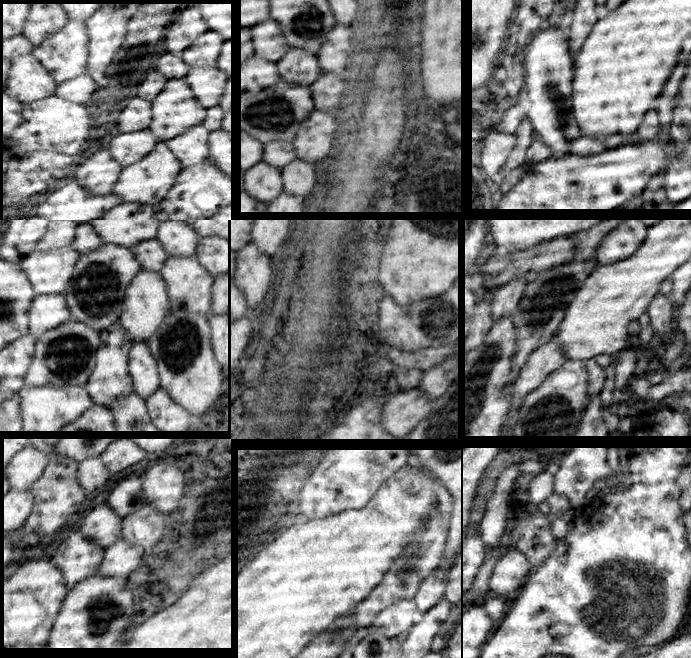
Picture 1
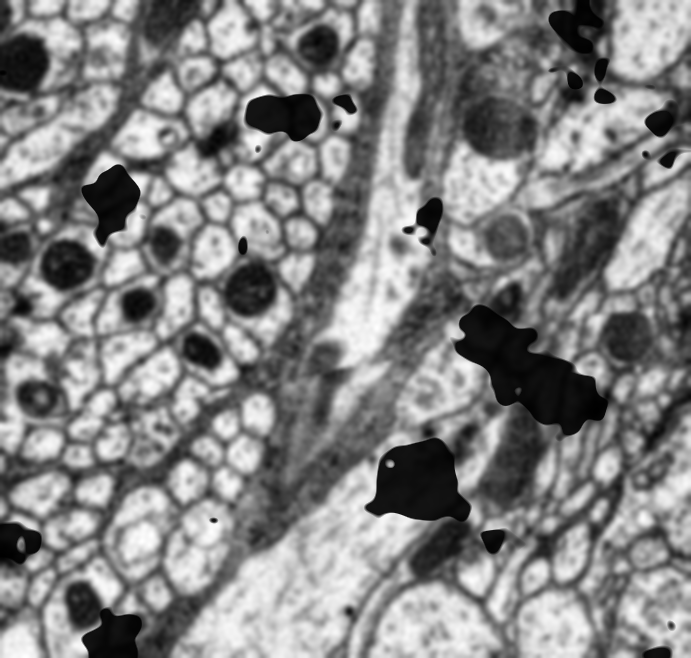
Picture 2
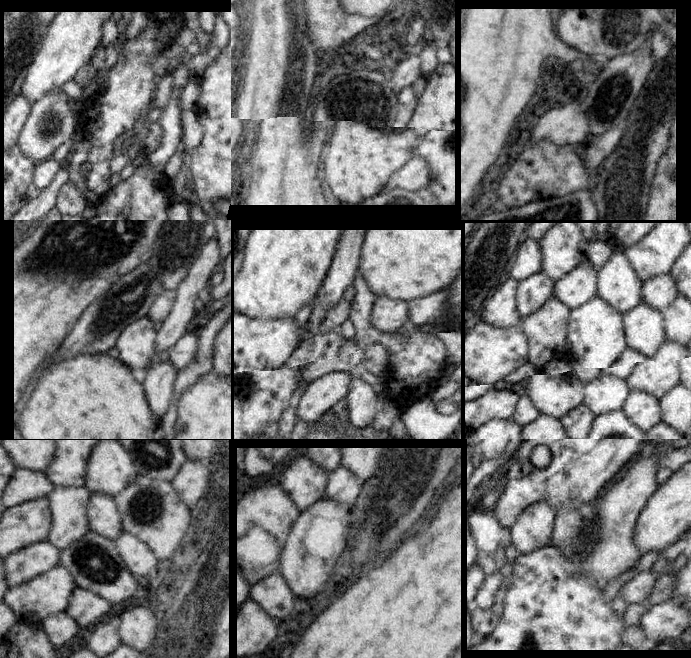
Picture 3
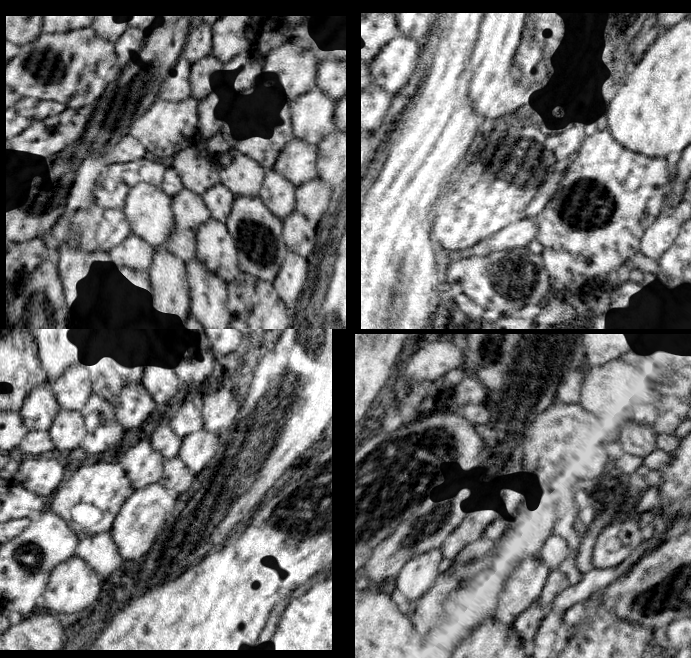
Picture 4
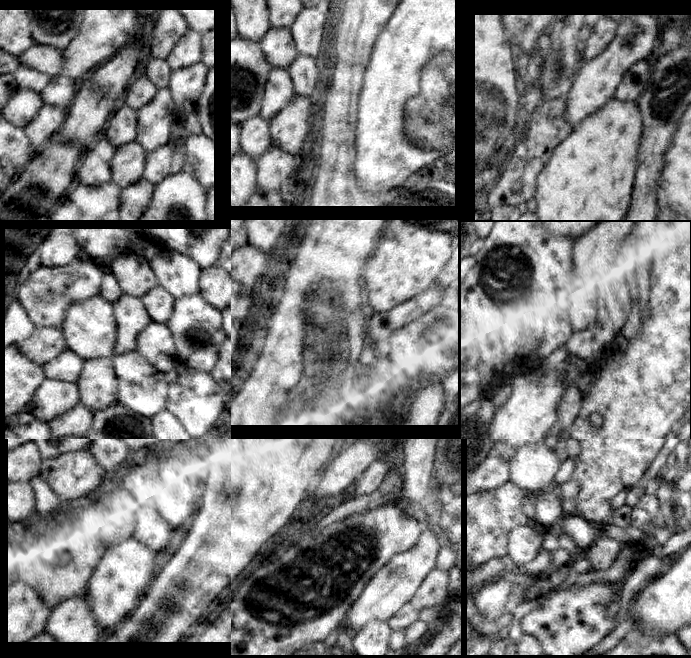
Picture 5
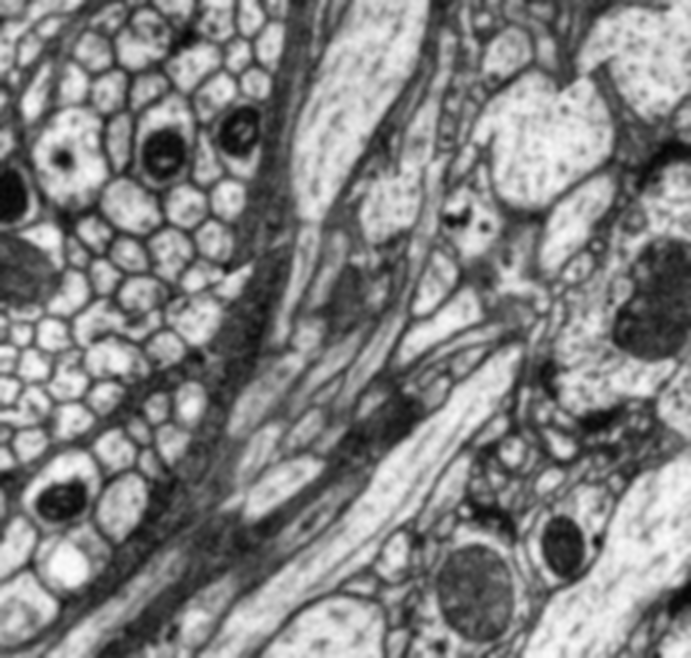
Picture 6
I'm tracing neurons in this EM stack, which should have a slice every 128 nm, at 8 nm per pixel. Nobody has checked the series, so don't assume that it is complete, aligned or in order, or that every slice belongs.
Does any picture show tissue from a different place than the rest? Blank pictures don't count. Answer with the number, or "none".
none

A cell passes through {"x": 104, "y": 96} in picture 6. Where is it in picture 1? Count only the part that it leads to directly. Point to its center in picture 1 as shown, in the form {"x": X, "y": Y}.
{"x": 129, "y": 147}

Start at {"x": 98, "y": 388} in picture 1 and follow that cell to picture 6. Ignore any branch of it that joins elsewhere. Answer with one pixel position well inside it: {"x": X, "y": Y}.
{"x": 53, "y": 331}

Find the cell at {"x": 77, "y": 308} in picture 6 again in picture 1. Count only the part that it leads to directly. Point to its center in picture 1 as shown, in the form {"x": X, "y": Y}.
{"x": 50, "y": 270}

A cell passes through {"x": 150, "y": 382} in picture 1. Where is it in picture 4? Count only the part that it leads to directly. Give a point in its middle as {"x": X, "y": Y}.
{"x": 210, "y": 303}

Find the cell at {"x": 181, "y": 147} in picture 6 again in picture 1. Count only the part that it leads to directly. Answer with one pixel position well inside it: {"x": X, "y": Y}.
{"x": 203, "y": 190}

